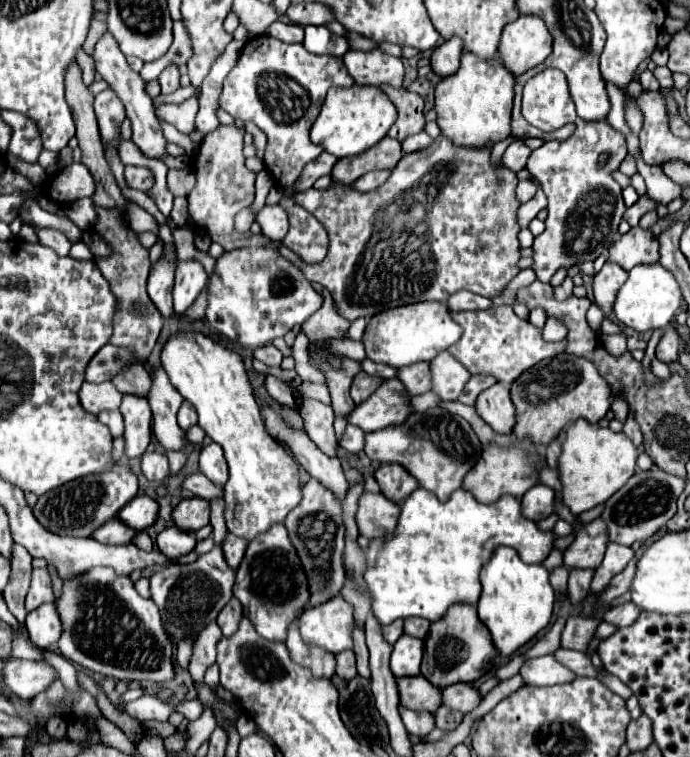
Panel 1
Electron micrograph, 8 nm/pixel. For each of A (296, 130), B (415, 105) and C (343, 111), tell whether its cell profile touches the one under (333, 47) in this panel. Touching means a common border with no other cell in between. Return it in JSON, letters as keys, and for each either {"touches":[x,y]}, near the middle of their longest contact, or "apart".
{"A":{"touches":[319,54]},"B":"apart","C":"apart"}

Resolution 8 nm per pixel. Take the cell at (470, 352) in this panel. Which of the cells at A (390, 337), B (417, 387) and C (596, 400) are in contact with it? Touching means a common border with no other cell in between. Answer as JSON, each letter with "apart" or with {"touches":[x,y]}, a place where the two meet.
{"A":{"touches":[461,330]},"B":"apart","C":{"touches":[550,358]}}

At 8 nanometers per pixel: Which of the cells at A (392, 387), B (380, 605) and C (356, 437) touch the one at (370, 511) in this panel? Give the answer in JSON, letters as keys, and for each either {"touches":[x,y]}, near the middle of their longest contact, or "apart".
{"A":"apart","B":{"touches":[392,529]},"C":"apart"}

